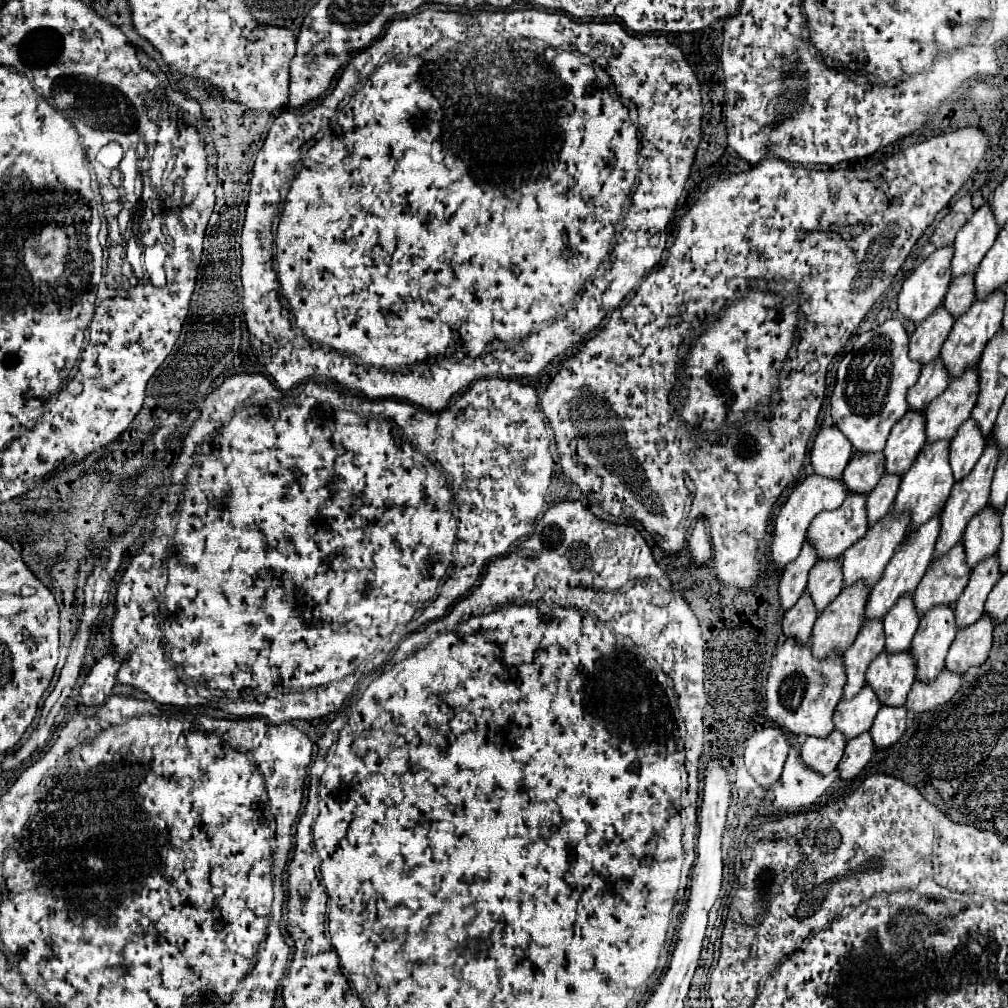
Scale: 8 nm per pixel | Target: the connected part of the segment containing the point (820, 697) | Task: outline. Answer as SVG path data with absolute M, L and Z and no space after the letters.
M786 639L778 647L768 673L766 715L794 735L828 737L834 731L832 713L842 699L844 683L842 657L832 653L826 661L818 661L812 657L810 645L798 645L794 639Z

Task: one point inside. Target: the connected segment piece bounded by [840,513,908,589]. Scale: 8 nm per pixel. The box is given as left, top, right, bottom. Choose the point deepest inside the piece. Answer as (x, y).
(865, 561)

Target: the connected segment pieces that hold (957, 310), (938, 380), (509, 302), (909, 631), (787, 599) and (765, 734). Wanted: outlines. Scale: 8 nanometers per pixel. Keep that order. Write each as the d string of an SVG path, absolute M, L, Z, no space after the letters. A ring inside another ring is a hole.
M966 275L966 277L952 279L950 289L948 289L942 305L954 319L958 319L970 309L970 305L974 301L976 301L976 297L974 297L974 277Z
M940 359L932 361L930 365L924 365L918 383L908 391L908 397L906 397L908 407L912 411L922 413L926 405L930 405L930 401L934 401L936 397L940 397L942 391L946 391L948 383L950 383L950 377Z
M533 8L533 9L518 9L518 10L508 10L508 11L486 11L486 9L482 9L482 11L470 11L470 13L458 13L458 11L434 11L434 9L426 9L426 11L420 11L420 13L416 13L416 15L410 15L410 17L396 17L396 19L394 19L394 21L390 21L390 25L388 25L388 29L386 29L386 33L384 33L384 36L383 36L383 38L382 38L382 37L380 37L380 39L378 39L378 40L377 40L377 41L376 41L376 42L374 42L374 43L372 43L372 44L371 44L371 45L370 45L370 46L368 46L368 48L366 48L366 49L364 49L364 50L362 50L362 52L359 52L359 53L357 53L357 54L356 54L356 55L355 55L355 56L354 56L354 58L353 58L353 59L351 59L351 60L350 60L350 61L349 61L349 63L348 63L348 64L347 64L347 65L346 65L346 67L345 67L345 68L344 68L344 70L343 70L343 72L342 72L342 75L341 75L341 77L340 77L340 79L339 79L339 80L338 80L338 81L337 81L337 83L336 83L336 87L334 87L334 91L332 91L332 93L330 93L330 95L328 95L328 97L326 97L326 99L322 99L322 103L320 103L320 105L318 105L318 107L320 107L320 111L316 111L316 113L310 113L310 111L308 111L308 113L294 113L294 111L282 111L282 113L280 113L280 115L278 115L278 117L276 117L276 121L274 121L274 123L272 123L272 129L270 129L270 131L268 131L268 137L266 137L266 141L264 141L264 145L262 145L262 149L260 149L260 151L258 151L258 157L256 157L256 161L254 161L254 169L252 169L252 179L250 179L250 197L248 197L248 207L246 207L246 217L244 217L244 227L242 227L242 235L240 235L240 251L242 251L242 273L240 273L240 275L242 275L242 305L244 305L244 309L242 309L242 311L244 311L244 321L246 321L246 327L248 327L248 333L250 333L250 341L252 341L252 343L254 343L254 345L256 345L256 353L258 353L258 357L260 357L260 361L262 361L262 363L264 363L264 369L266 369L266 373L270 373L270 377L272 377L272 379L274 379L274 381L276 381L276 385L278 385L278 387L280 387L280 389L282 389L282 391L288 391L288 389L292 389L292 387L294 387L294 385L296 385L296 383L300 383L300 381L308 381L308 379L328 379L328 381L334 381L334 383L338 383L338 385L340 385L340 387L344 387L344 389L348 389L348 391L352 391L352 393L358 393L358 395L364 395L364 397L366 397L366 399L372 399L372 401L376 401L376 399L402 399L402 401L408 401L408 403L414 403L414 405L420 405L420 407L426 407L426 409L430 409L430 411L442 411L442 409L444 409L444 407L446 407L446 405L448 405L448 403L450 403L450 399L452 399L452 397L454 397L454 395L458 395L458 393L462 393L462 391L466 391L466 389L468 389L468 383L470 383L470 381L474 381L474 379L476 379L476 377L478 377L478 375L480 375L480 367L474 367L474 365L476 365L476 361L474 361L474 359L478 359L478 357L480 357L480 355L482 355L482 353L486 353L486 347L490 347L490 345L492 345L492 343L494 343L494 341L500 341L500 343L504 343L504 345L510 345L510 347L513 347L513 348L508 348L508 353L506 353L506 377L532 377L532 375L536 375L536 373L540 373L540 371L542 371L542 369L544 369L544 367L546 367L546 365L548 365L548 363L550 363L550 361L552 361L552 359L554 359L554 357L556 357L556 355L560 355L560 353L564 353L564 351L566 351L566 349L570 349L570 347L572 347L572 345L576 345L576 343L580 343L580 341L582 341L582 339L584 339L584 335L586 335L586 333L592 333L592 331L596 331L596 329L598 329L598 325L600 325L600 323L602 323L602 319L604 319L604 317L606 317L606 315L608 315L608 311L612 311L612 309L614 309L614 307L618 307L618 305L620 305L620 303L622 303L622 301L624 301L624 299L626 299L626 297L628 297L628 293L632 293L632 289L634 289L634 287L636 287L636 285L638 285L638 283L640 283L640 279L642 279L642 277L644 277L644 275L646 275L646 273L648 273L648 271L650 271L650 269L654 269L654 267L656 267L656 265L658 265L658 261L660 261L660 259L662 259L662 251L664 251L664 249L666 249L666 239L668 239L668 225L666 225L666 221L670 221L670 219L672 219L672 215L674 215L674 213L676 213L676 205L678 205L678 199L680 199L680 195L682 195L682 193L684 193L684 185L686 185L686 181L688 181L688 177L690 177L690 171L692 171L692 163L694 163L694 157L696 157L696 149L698 149L698 143L700 143L700 137L702 137L702 113L704 113L704 107L702 107L702 95L700 95L700 81L698 81L698 77L696 77L696 73L694 73L694 69L692 69L692 67L690 67L690 63L688 63L688 61L686 61L686 57L684 57L684 53L682 53L682 51L680 51L680 49L678 49L678 47L676 47L676 45L672 45L672 43L670 43L670 41L668 41L668 39L666 39L666 37L664 37L664 35L630 35L630 33L628 33L628 31L624 31L624 27L622 27L622 25L620 25L620 23L616 23L616 21L606 21L606 23L594 23L594 21L588 21L588 23L580 23L580 21L572 21L572 19L568 19L568 17L566 17L566 15L564 15L564 13L553 13L553 12L550 12L550 11L543 11L543 10L539 10L539 9L534 9L534 8ZM569 45L570 45L570 47L574 47L574 49L576 49L576 51L580 51L580 53L584 53L584 55L590 55L590 59L592 59L592 61L594 61L594 63L598 63L598 65L600 65L600 67L604 67L604 69L606 69L606 71L608 71L608 75L610 75L610 83L612 83L612 85L614 85L614 87L616 87L616 89L618 89L618 93L620 93L620 95L622 95L622 97L626 97L626 99L630 99L630 101L632 101L632 103L636 103L636 105L638 105L638 111L640 111L640 119L638 119L638 129L640 129L640 133L642 133L642 149L640 149L640 175L638 175L638 129L634 129L634 123L632 123L632 121L630 121L630 115L628 115L628 107L626 107L626 105L624 105L624 103L622 103L622 99L620 99L620 97L618 97L618 95L616 95L616 93L614 93L614 91L612 91L612 89L610 89L610 87L602 87L602 85L600 85L600 83L594 83L594 81L596 81L596 73L594 73L594 67L592 67L592 65L588 65L588 63L584 63L584 59L580 59L580 57L578 57L578 55L576 55L576 53L572 53L572 51L566 51L566 49L563 49L563 48L566 48L566 47L568 47L568 46L569 46ZM347 95L352 95L352 97L350 97L350 99L348 99L348 101L344 101L344 105L342 105L342 107L340 107L340 109L338 109L338 111L336 111L336 103L338 103L338 101L342 101L342 99L344 99L344 98L345 98L345 96L347 96ZM334 111L336 111L336 115L334 115L334 119L332 119L332 121L330 121L330 127L328 127L328 129L326 129L326 131L324 131L324 135L322 135L322 137L320 137L320 139L318 139L318 141L316 141L316 143L314 143L314 145L312 145L312 147L310 147L310 149L308 149L308 151L306 151L306 157L304 157L304 159L302 159L302 167L300 167L300 171L298 171L298 173L296 173L296 163L298 163L298 161L300 161L300 147L302 147L302 145L304 145L304 141L308 141L308 139L310 139L310 137L312 137L312 135L314 135L314 133L316 133L316 131L318 131L318 125L320 125L320 123L326 123L326 121L328 121L328 119L330 119L330 117L332 117L332 113L334 113ZM292 177L294 177L294 181L292 181L292 185L290 185L290 191L288 191L288 195L286 195L286 201L284 201L284 203L280 203L280 189L282 189L282 187L284 187L284 183L288 183L288 181L290 181L290 179L292 179ZM278 209L280 209L280 223L278 223L278 229L276 229L276 263L278 263L278 281L280 281L280 285L282 285L282 291L284 291L284 299L286 299L286 301L288 301L288 305L290 305L290 311L292 311L292 317L294 317L294 323L296 323L296 327L298 327L298 331L302 331L302 335L304 335L304 337L306 337L306 339L308 339L308 341L306 341L306 339L304 339L304 337L300 337L300 335L296 335L296 331L294 331L294 329L292 329L292 325L290 325L290 311L288 311L288 309L286 309L286 307L282 307L282 303L280 303L280 285L276 285L276 271L274 271L274 269L272 269L272 243L274 243L274 235L272 235L272 223L274 223L274 217L276 217L276 213L278 213ZM450 355L456 355L456 357L458 357L458 355L460 355L460 359L462 359L462 361L466 361L466 363L468 363L468 365L456 365L456 363L452 363L452 361L442 361L442 363L441 363L441 359L439 359L439 360L437 360L437 361L435 361L435 362L434 362L434 363L433 363L433 364L432 364L432 365L431 365L431 366L430 366L430 369L431 369L431 371L432 371L432 375L428 375L428 377L430 377L430 379L428 379L428 377L426 377L426 375L424 375L424 373L420 373L420 371L418 371L418 369L412 369L412 367L414 367L414 365L418 365L418 363L424 363L424 361L432 361L432 359L436 359L436 357L450 357Z
M902 597L894 609L884 617L884 633L886 633L886 651L888 653L904 653L910 649L910 641L918 629L920 617L914 609L912 597Z
M802 545L800 557L796 561L792 561L782 577L780 577L780 585L778 585L778 597L780 597L780 605L782 609L792 609L796 605L796 601L802 597L804 589L806 589L806 579L808 579L808 571L814 567L816 557L814 557L814 547L810 545Z
M780 727L756 731L746 740L746 767L758 785L774 785L780 779L786 755L788 743Z

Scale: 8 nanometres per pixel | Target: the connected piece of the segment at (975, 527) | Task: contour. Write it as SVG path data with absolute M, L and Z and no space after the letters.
M988 507L982 509L982 513L976 513L976 517L972 517L970 525L966 527L962 539L968 567L974 569L980 561L996 555L1000 541L1002 541L1000 513L994 513Z

